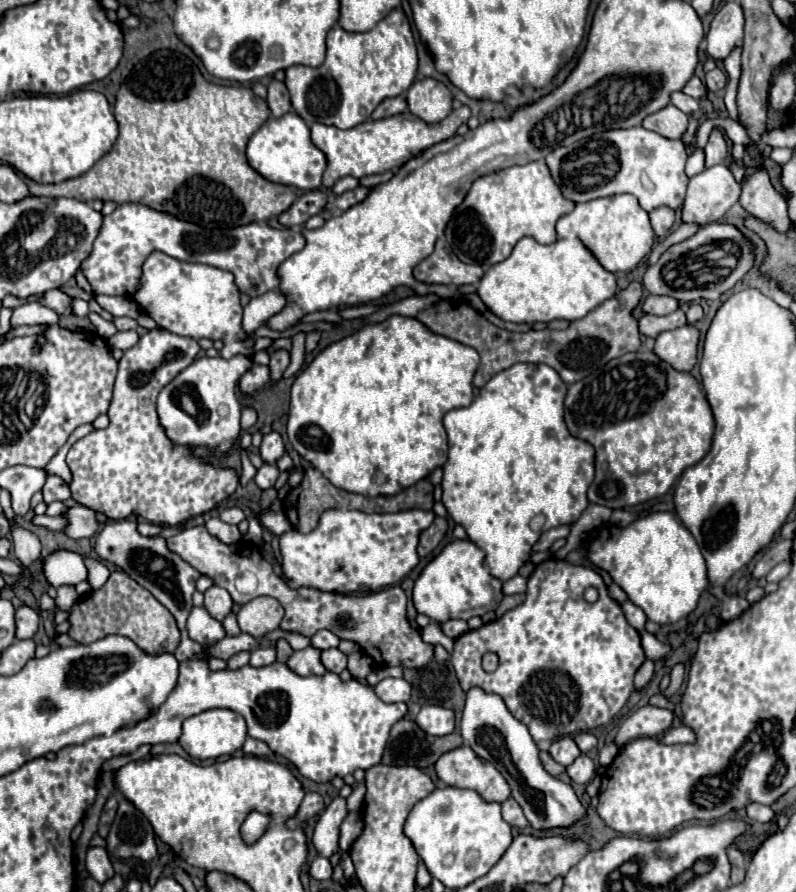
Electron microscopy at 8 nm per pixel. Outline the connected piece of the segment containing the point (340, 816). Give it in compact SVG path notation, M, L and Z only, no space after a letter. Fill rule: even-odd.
M340 796L334 798L332 804L322 812L322 816L314 828L314 836L312 836L312 844L320 856L330 858L334 852L338 852L340 824L346 818L346 814L348 814L346 800Z

